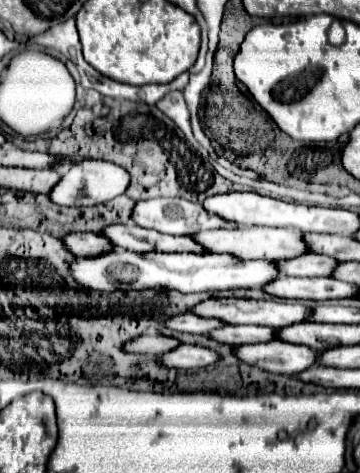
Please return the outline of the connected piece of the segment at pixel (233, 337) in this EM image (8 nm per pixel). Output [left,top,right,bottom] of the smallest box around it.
[209,326,277,346]

